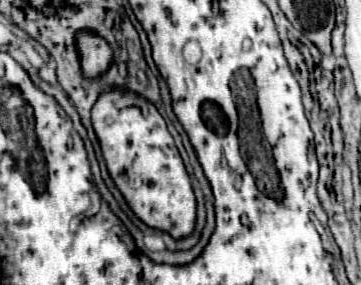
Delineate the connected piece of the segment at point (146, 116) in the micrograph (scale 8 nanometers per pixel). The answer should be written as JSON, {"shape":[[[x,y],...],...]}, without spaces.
{"shape":[[[126,94],[126,98],[98,98],[92,108],[92,126],[110,178],[132,212],[146,226],[162,230],[174,240],[190,236],[196,224],[196,196],[174,138],[156,106],[136,100],[132,94]]]}

